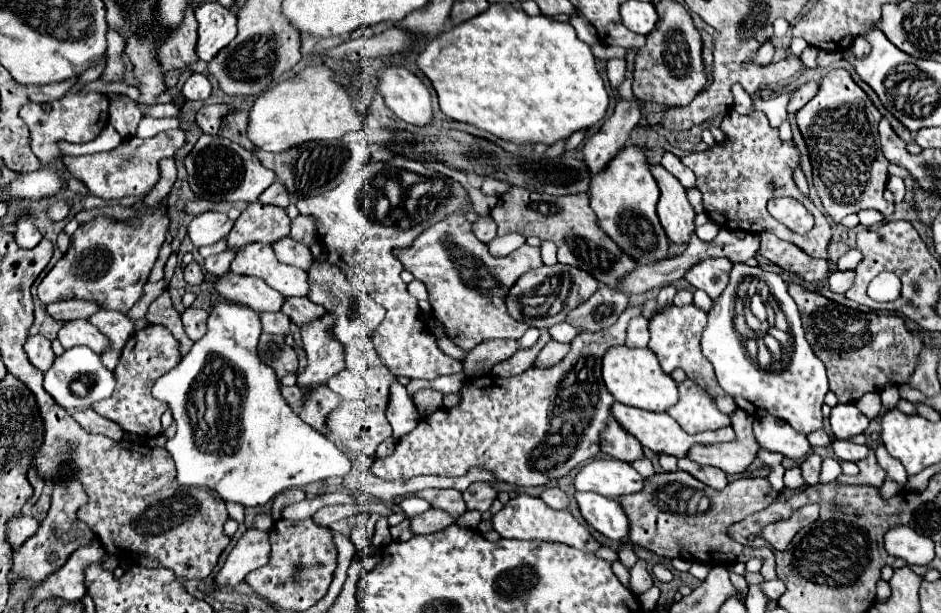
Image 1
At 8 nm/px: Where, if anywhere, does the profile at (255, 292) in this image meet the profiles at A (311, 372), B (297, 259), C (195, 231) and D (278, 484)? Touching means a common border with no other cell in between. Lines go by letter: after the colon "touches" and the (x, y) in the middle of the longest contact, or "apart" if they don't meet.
A: apart
B: apart
C: apart
D: touches (242, 304)

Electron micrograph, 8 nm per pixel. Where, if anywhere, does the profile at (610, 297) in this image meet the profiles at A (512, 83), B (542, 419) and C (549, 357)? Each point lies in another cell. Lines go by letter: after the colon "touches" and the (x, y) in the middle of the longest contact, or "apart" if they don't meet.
A: apart
B: touches (606, 327)
C: apart

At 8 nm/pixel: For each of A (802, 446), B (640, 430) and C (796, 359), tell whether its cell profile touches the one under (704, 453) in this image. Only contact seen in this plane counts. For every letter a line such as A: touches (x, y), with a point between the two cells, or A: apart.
A: touches (754, 435)
B: touches (714, 443)
C: touches (746, 412)

